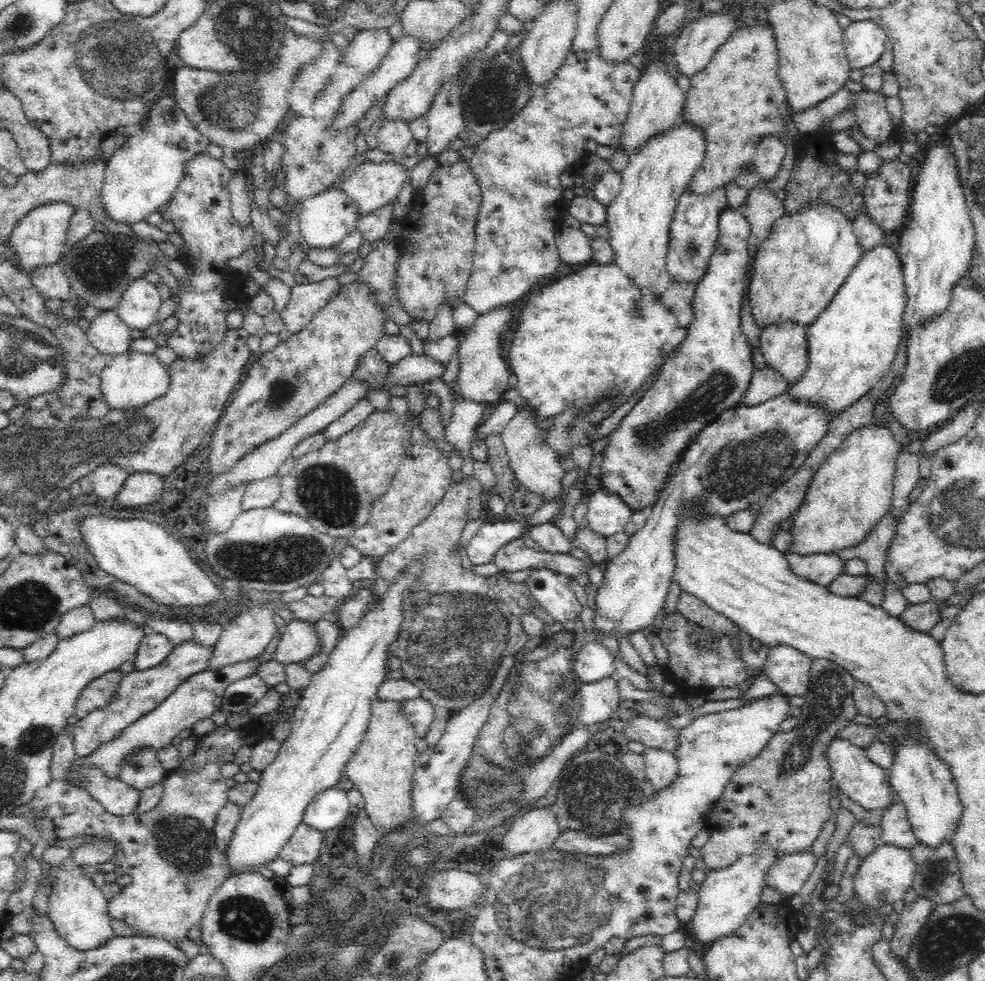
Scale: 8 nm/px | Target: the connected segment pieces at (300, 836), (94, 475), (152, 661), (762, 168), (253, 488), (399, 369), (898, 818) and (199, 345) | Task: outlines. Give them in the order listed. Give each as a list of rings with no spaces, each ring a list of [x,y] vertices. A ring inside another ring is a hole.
[[[305,822],[300,823],[292,838],[286,843],[286,846],[283,846],[279,857],[290,860],[294,865],[316,860],[321,851],[323,833],[323,831],[308,826]]]
[[[100,464],[91,473],[92,494],[100,498],[115,498],[130,473],[116,464]]]
[[[148,630],[136,654],[134,670],[144,671],[159,666],[174,648],[175,644],[167,636]]]
[[[767,136],[756,145],[749,164],[756,167],[756,173],[761,181],[773,181],[778,175],[784,156],[786,156],[784,143],[778,137]]]
[[[277,475],[252,481],[246,487],[241,508],[242,511],[272,507],[281,496],[281,478]]]
[[[410,354],[400,362],[394,363],[387,374],[387,382],[408,386],[409,384],[420,384],[441,378],[447,369],[427,354]]]
[[[894,802],[884,811],[880,825],[880,841],[882,844],[896,845],[905,849],[919,843],[913,828],[909,826],[907,808],[901,802]]]
[[[207,151],[197,153],[187,161],[184,173],[170,202],[158,210],[164,221],[174,223],[176,234],[187,248],[186,252],[181,253],[186,263],[186,278],[178,278],[177,287],[171,290],[171,296],[178,297],[178,310],[172,314],[178,324],[165,343],[172,349],[175,358],[199,359],[220,346],[230,330],[226,322],[229,311],[225,300],[244,300],[241,293],[243,279],[229,269],[228,262],[242,256],[247,248],[255,248],[266,242],[251,224],[240,226],[233,217],[228,196],[232,172],[220,159],[210,157]],[[186,281],[188,284],[185,284]]]

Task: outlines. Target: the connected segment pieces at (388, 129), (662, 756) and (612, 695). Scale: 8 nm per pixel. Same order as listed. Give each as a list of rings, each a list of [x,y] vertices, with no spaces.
[[[404,119],[388,120],[376,133],[378,147],[382,152],[401,156],[403,150],[414,140],[414,135]]]
[[[645,747],[641,755],[644,759],[646,779],[650,780],[654,790],[662,790],[674,782],[678,772],[678,759],[672,752]]]
[[[616,677],[583,683],[579,695],[581,706],[578,719],[582,724],[588,726],[604,722],[616,710],[620,701],[616,689]]]

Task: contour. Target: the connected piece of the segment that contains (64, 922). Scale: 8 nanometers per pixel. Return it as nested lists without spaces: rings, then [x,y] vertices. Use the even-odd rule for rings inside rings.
[[[65,859],[59,865],[53,866],[50,895],[48,896],[47,914],[55,926],[55,932],[65,942],[76,950],[92,950],[104,945],[104,942],[114,938],[108,916],[108,900],[91,879],[91,875],[82,870],[79,864],[72,864]]]

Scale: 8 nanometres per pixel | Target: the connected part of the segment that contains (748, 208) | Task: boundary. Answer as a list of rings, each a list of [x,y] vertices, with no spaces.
[[[760,183],[748,193],[740,208],[750,226],[747,249],[752,258],[757,253],[760,243],[768,238],[772,225],[785,214],[783,202],[773,194],[764,184]]]

